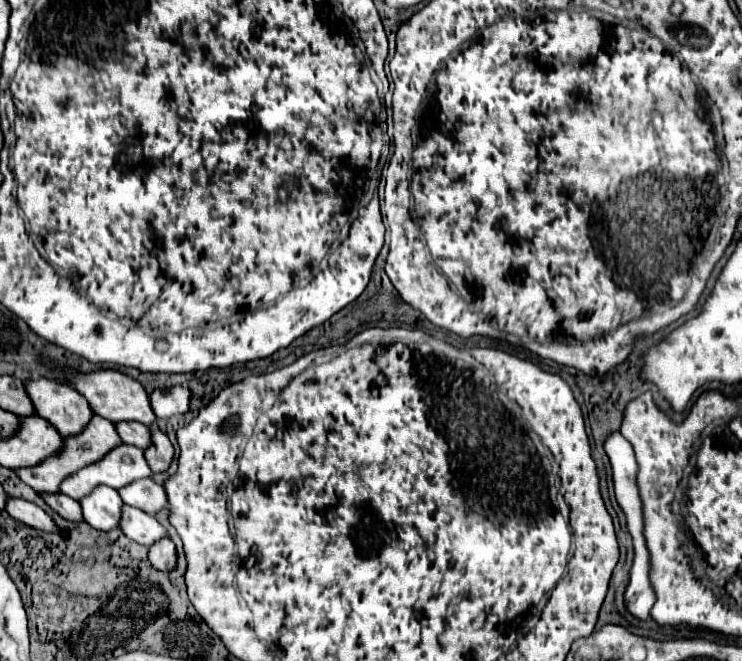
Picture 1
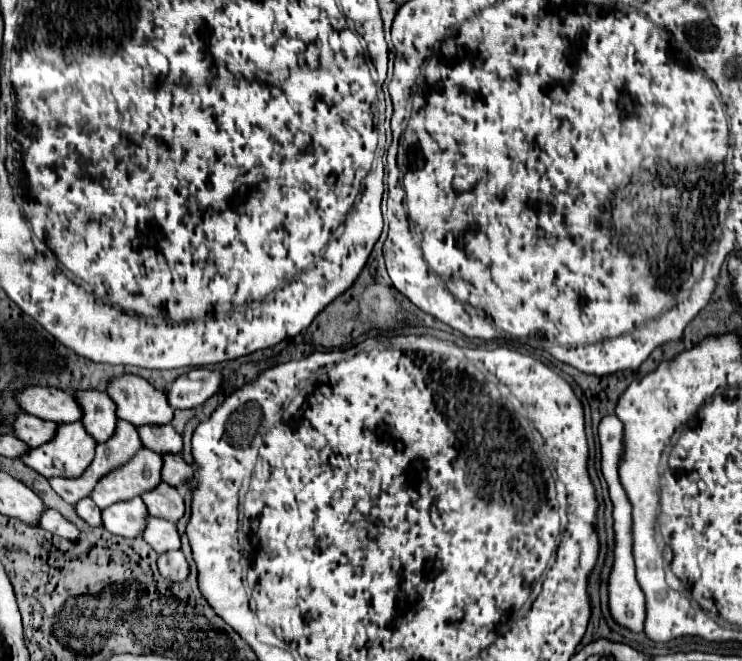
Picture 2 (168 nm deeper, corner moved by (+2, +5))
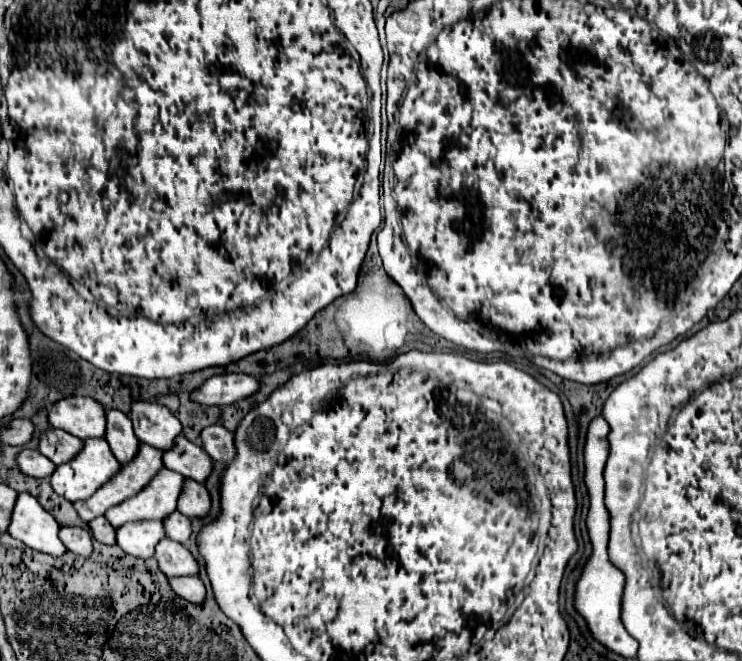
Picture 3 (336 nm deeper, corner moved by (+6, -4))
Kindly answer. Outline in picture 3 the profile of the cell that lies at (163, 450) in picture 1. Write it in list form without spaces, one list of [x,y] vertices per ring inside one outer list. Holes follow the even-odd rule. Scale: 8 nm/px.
[[[184,480],[184,490],[178,498],[178,510],[186,516],[198,516],[204,518],[210,510],[210,496],[204,484],[196,480]]]

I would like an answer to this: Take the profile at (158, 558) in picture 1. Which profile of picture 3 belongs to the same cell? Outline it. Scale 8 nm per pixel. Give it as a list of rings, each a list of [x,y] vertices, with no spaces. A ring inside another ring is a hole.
[[[180,576],[180,578],[168,578],[172,590],[182,596],[184,600],[190,600],[190,602],[202,602],[204,596],[206,596],[206,590],[204,590],[204,584],[200,582],[200,578],[192,578],[192,576]]]

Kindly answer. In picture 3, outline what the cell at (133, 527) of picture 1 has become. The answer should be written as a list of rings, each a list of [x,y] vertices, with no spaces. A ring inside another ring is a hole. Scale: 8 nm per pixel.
[[[162,538],[156,544],[156,560],[160,570],[166,576],[196,576],[198,562],[190,556],[190,552],[180,546],[180,542],[172,542],[170,538]]]

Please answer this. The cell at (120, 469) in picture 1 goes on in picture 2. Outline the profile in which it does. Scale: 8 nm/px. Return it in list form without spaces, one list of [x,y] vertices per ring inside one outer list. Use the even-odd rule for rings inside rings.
[[[140,449],[136,457],[124,465],[124,469],[116,469],[96,485],[92,491],[92,501],[106,509],[114,503],[128,501],[140,497],[162,483],[162,455],[150,449]]]

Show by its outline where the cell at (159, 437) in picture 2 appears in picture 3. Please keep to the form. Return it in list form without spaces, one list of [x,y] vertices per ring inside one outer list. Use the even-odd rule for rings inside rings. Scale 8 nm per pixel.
[[[180,436],[172,450],[164,450],[164,466],[196,482],[204,482],[212,470],[212,460],[200,446]]]

